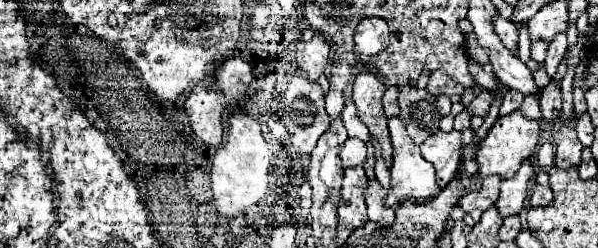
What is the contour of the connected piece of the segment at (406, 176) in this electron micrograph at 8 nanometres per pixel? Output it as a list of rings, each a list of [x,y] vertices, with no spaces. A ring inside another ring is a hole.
[[[392,117],[388,119],[388,129],[390,129],[390,137],[392,137],[392,147],[394,147],[394,163],[392,163],[392,187],[390,187],[390,193],[386,197],[386,205],[388,207],[396,207],[400,205],[402,201],[410,199],[410,201],[426,201],[426,199],[432,199],[440,193],[440,187],[436,183],[435,169],[432,167],[432,163],[428,163],[418,145],[414,145],[414,141],[408,137],[402,121],[398,117]]]

